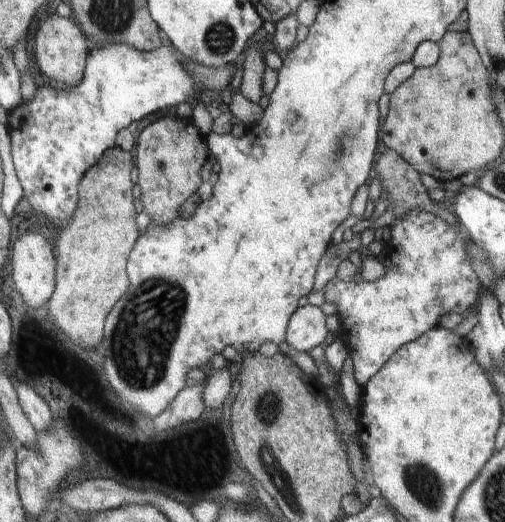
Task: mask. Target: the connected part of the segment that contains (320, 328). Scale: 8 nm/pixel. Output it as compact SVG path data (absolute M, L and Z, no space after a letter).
M307 304L297 309L291 317L287 342L295 351L308 353L316 345L321 345L327 335L329 331L325 325L323 311L317 306Z

